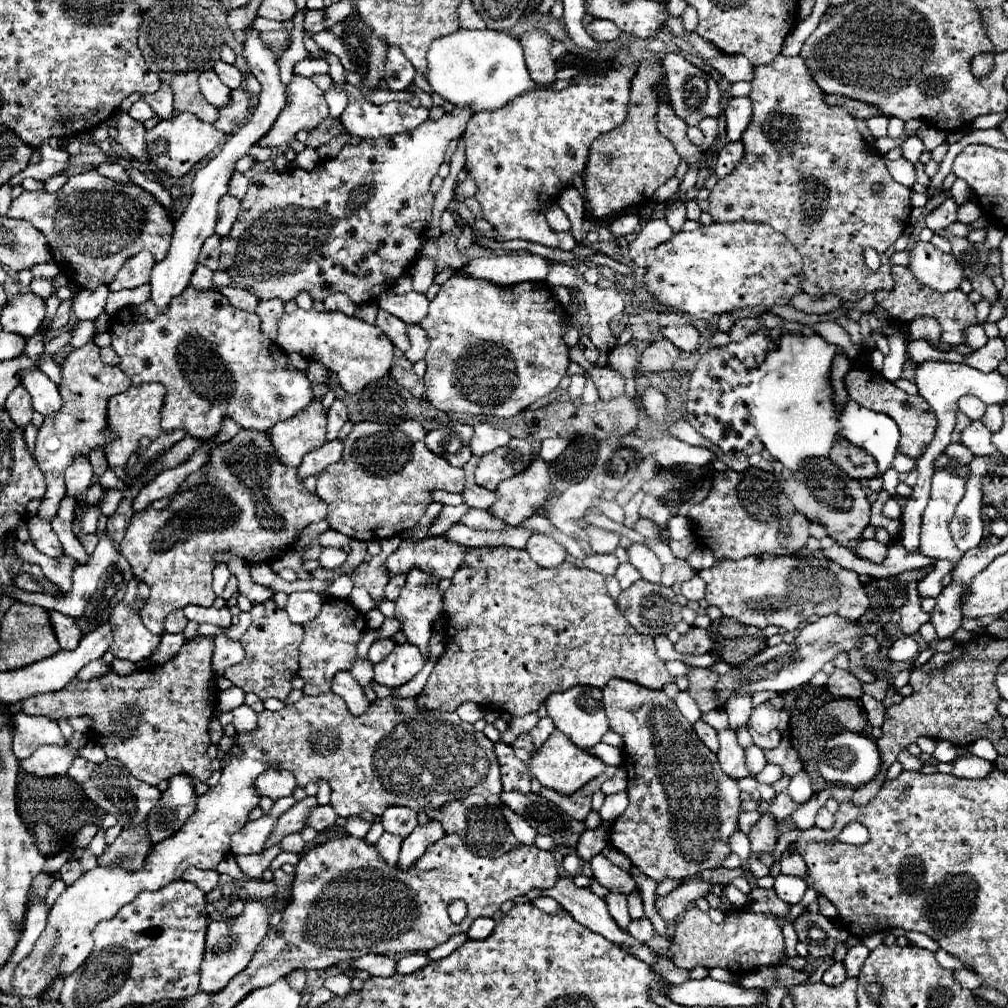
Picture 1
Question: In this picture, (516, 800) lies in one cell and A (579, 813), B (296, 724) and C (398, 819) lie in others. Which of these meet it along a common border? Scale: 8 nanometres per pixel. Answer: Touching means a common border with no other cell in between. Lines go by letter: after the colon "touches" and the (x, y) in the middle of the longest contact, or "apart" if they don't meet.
A: touches (561, 807)
B: touches (515, 790)
C: apart

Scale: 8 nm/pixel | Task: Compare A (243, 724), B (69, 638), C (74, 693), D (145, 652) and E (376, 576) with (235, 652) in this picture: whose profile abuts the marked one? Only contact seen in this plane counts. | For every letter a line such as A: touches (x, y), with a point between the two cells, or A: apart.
A: apart
B: apart
C: touches (212, 657)
D: apart
E: apart

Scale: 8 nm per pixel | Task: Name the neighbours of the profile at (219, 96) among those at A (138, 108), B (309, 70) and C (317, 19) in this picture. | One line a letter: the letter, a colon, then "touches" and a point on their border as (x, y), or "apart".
A: apart
B: apart
C: apart

